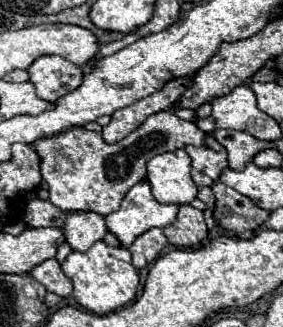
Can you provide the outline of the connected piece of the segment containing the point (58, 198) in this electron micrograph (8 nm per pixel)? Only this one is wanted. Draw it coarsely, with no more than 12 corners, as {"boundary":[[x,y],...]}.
{"boundary":[[173,111],[117,143],[73,127],[33,143],[61,211],[117,211],[159,153],[203,145]]}

